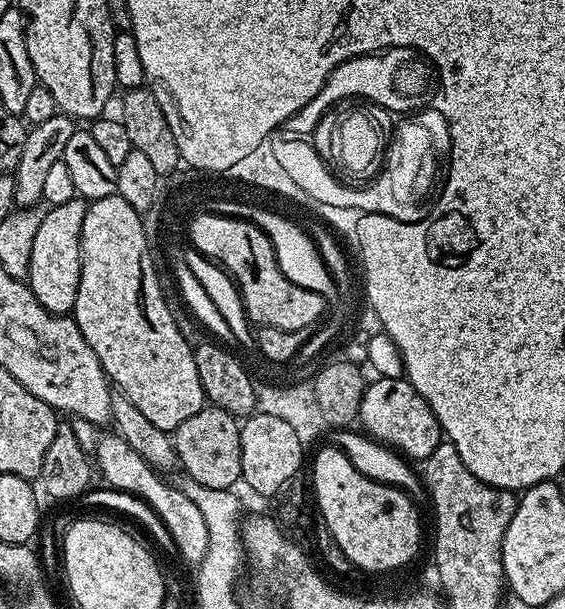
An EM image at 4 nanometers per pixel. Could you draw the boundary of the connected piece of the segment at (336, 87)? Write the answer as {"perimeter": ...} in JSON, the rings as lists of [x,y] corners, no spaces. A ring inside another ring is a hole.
{"perimeter":[[[390,48],[381,53],[356,56],[338,65],[330,73],[322,90],[302,110],[287,120],[284,125],[285,131],[290,131],[287,133],[294,136],[306,134],[302,132],[315,131],[334,104],[356,96],[366,98],[375,107],[383,108],[392,114],[414,112],[425,103],[423,100],[428,92],[428,72],[430,76],[427,63],[413,49]]]}

